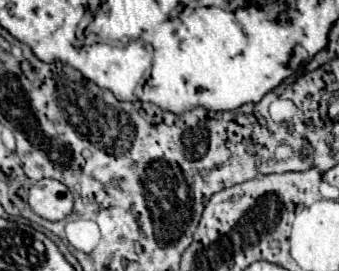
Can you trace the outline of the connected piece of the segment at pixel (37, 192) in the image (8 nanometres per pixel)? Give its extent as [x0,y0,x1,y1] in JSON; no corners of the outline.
[30,179,74,221]

